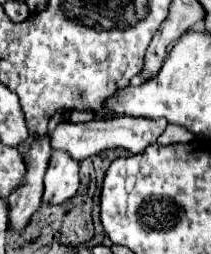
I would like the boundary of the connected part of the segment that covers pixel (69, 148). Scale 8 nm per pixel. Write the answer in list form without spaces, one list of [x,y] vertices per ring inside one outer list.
[[[111,118],[111,120],[91,120],[83,124],[71,124],[61,122],[53,132],[49,132],[49,144],[53,150],[67,152],[73,160],[85,160],[89,156],[95,156],[99,152],[105,152],[109,148],[125,148],[131,154],[141,154],[149,144],[153,144],[165,130],[167,120],[151,120],[151,118]]]

